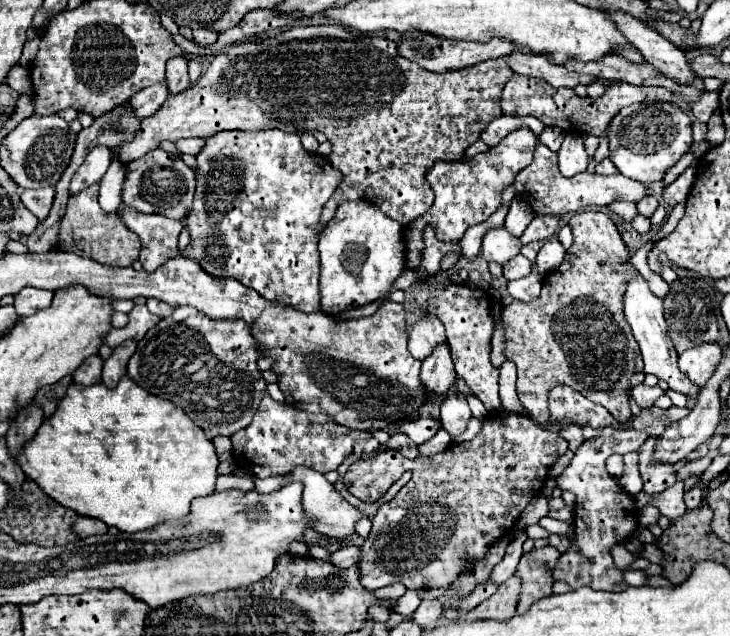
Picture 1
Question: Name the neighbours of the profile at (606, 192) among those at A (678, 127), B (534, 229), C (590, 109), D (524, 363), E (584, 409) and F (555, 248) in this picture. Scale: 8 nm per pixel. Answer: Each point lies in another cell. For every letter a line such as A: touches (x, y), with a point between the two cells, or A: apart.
A: touches (631, 178)
B: touches (548, 213)
C: apart
D: touches (587, 209)
E: apart
F: apart

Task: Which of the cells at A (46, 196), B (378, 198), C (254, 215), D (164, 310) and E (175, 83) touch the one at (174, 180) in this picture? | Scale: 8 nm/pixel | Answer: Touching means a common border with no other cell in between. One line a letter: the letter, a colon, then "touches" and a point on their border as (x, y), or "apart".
A: apart
B: touches (141, 156)
C: touches (193, 195)
D: apart
E: apart

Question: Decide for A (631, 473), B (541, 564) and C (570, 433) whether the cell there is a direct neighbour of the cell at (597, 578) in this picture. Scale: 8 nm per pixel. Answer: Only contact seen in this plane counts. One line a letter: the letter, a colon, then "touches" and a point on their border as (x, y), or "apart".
A: touches (625, 489)
B: touches (554, 567)
C: touches (578, 447)

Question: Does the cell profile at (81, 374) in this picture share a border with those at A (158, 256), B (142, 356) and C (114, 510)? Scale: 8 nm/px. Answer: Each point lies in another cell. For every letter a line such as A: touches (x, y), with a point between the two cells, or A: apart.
A: apart
B: apart
C: touches (86, 385)

